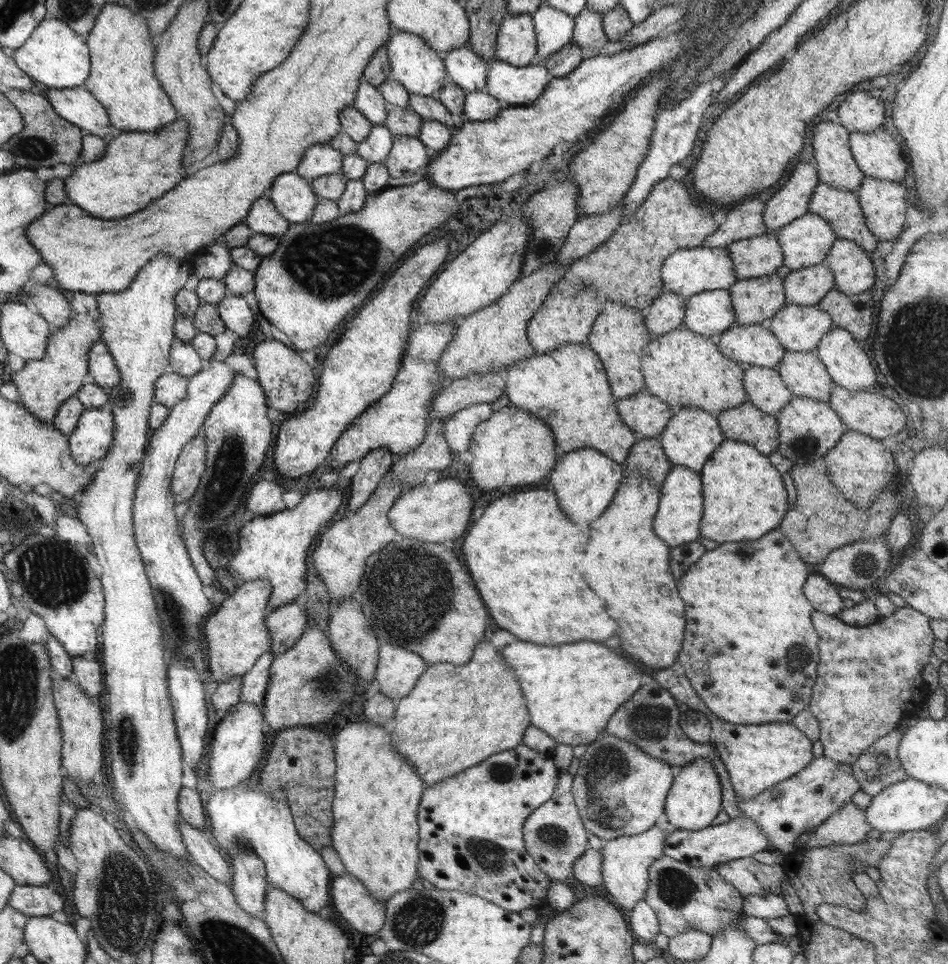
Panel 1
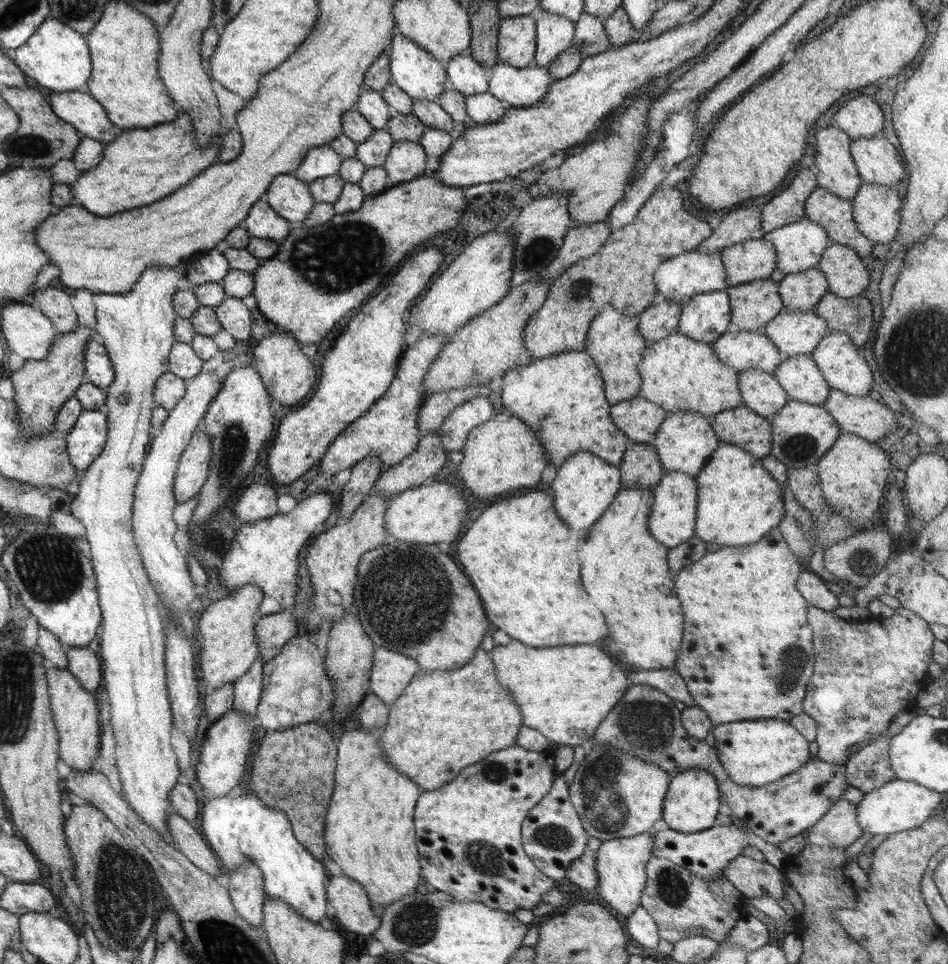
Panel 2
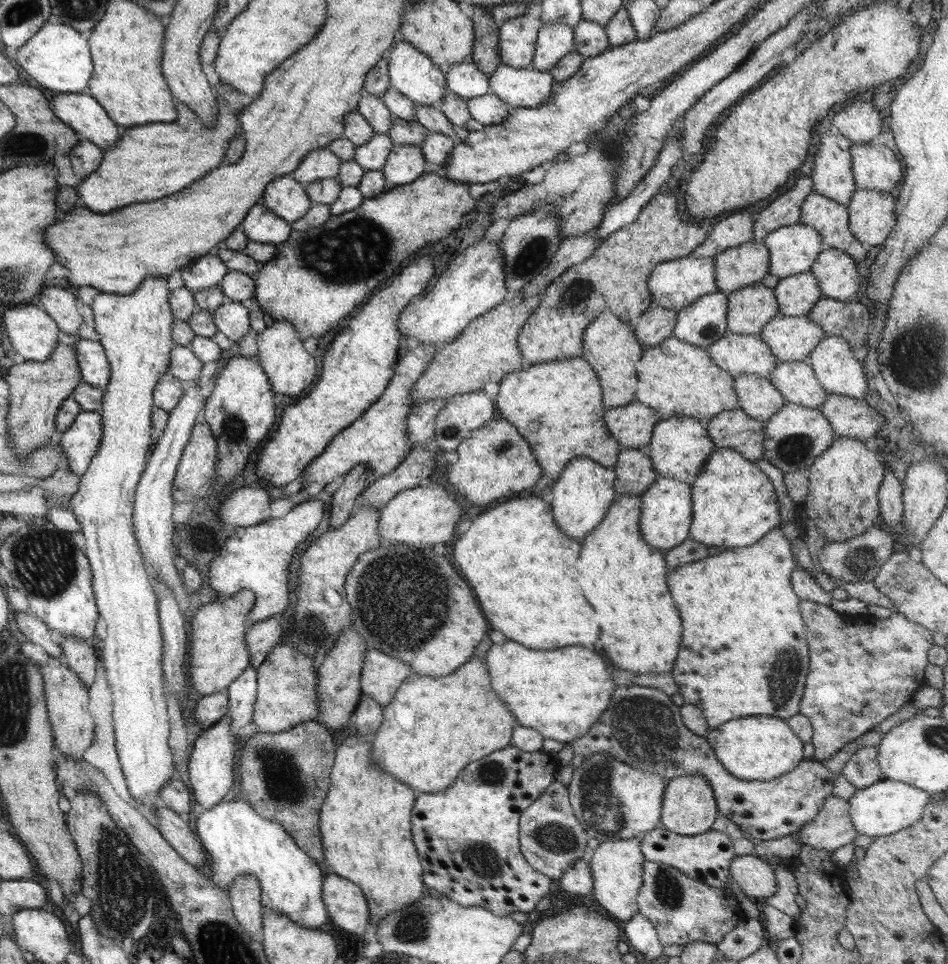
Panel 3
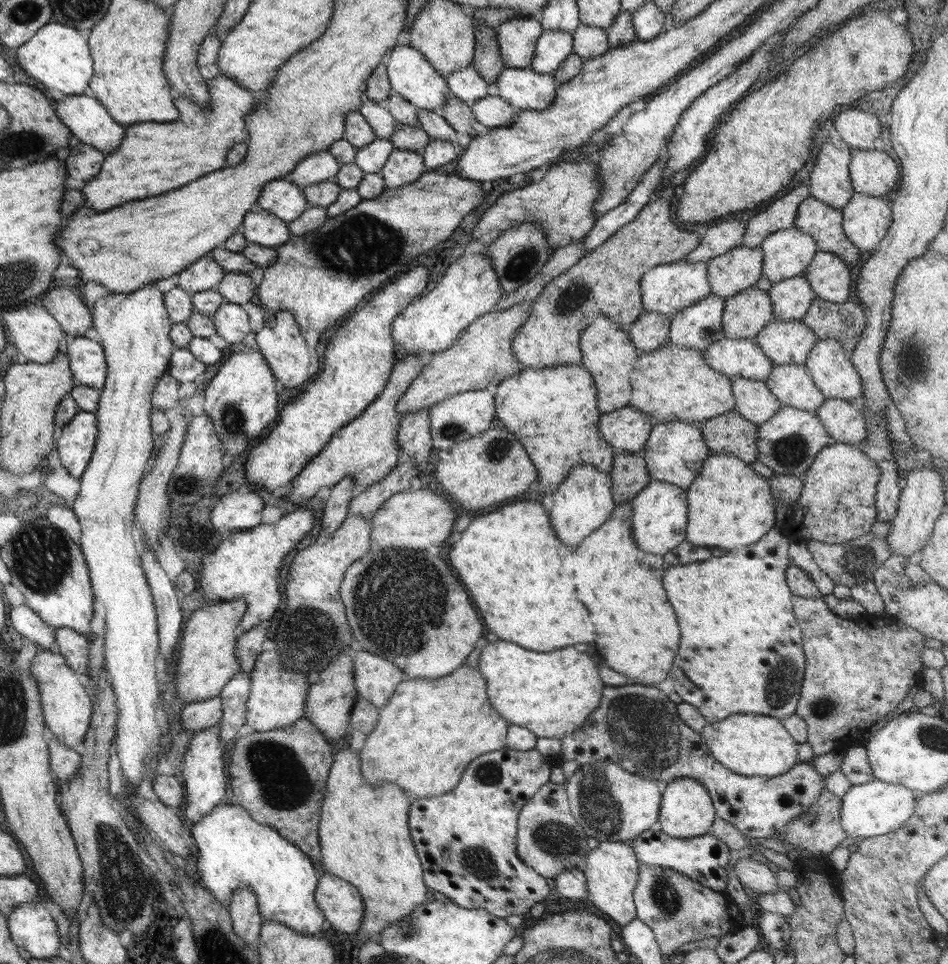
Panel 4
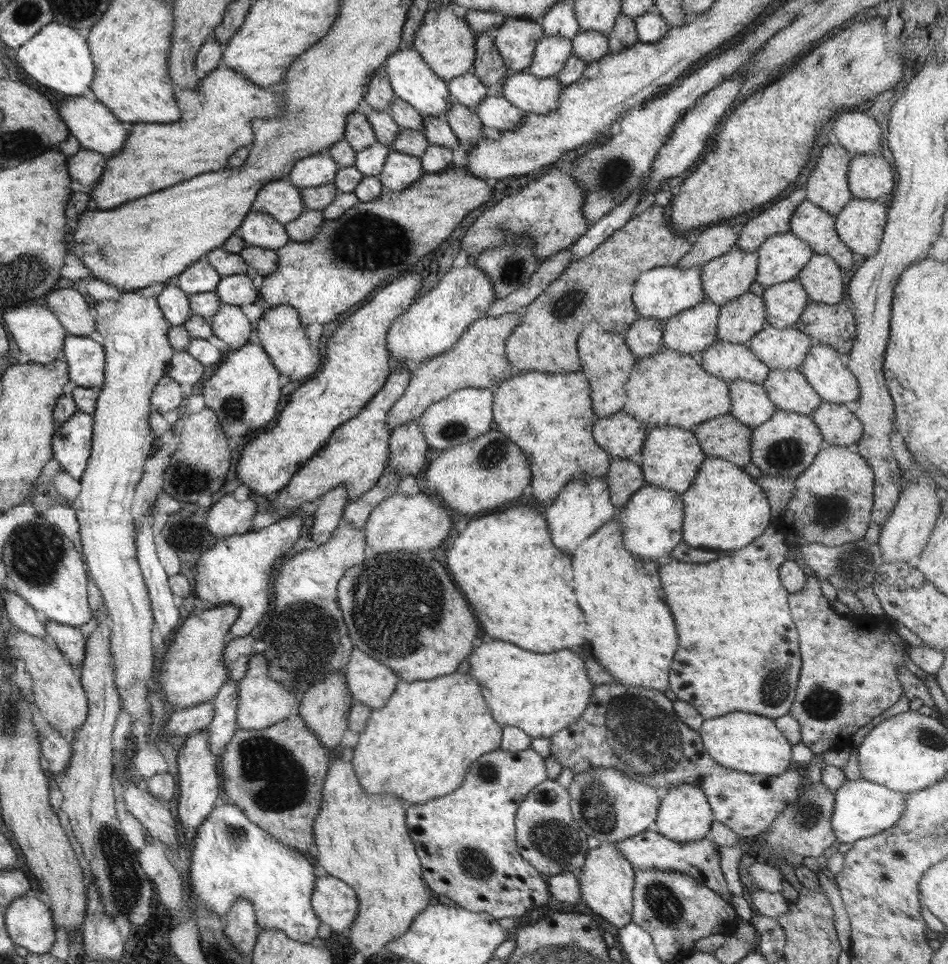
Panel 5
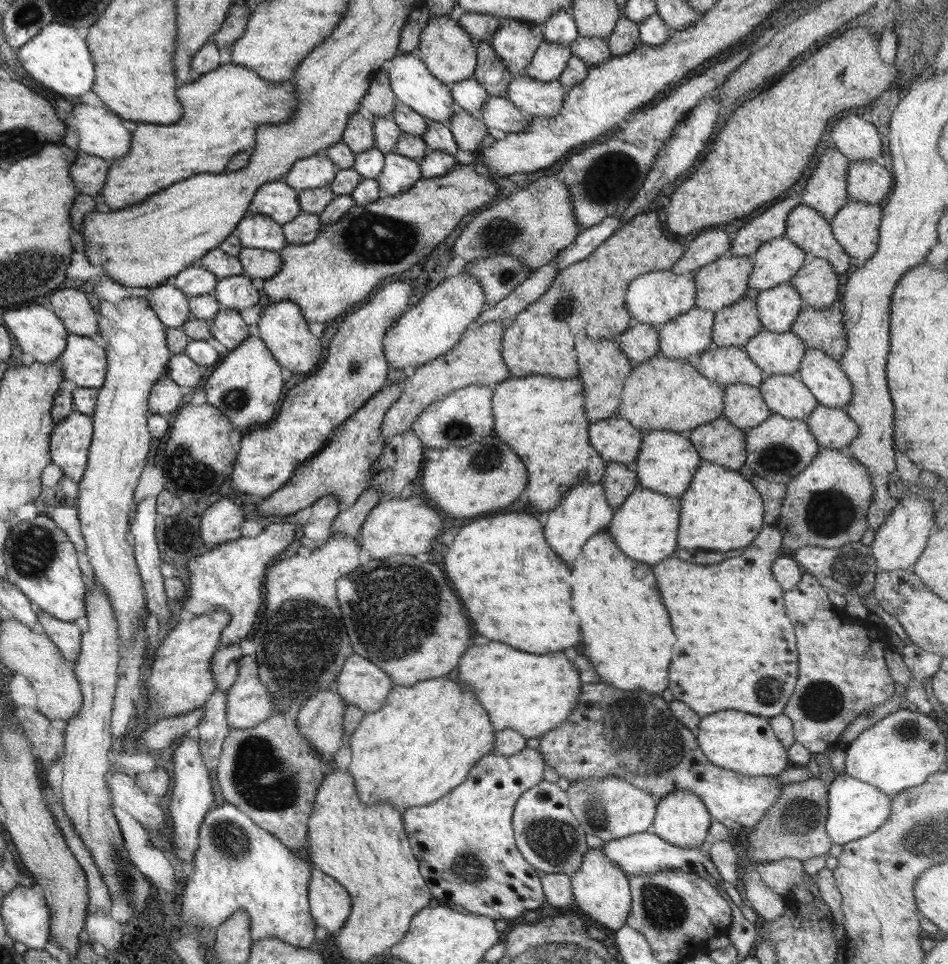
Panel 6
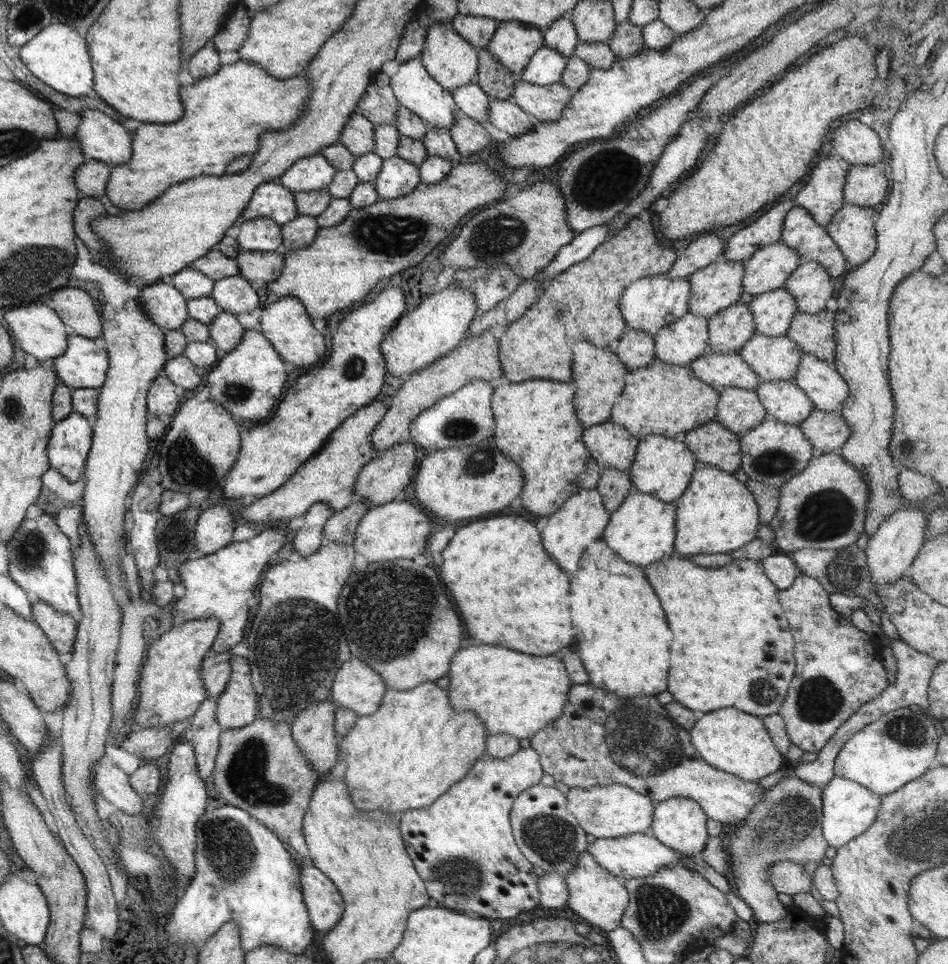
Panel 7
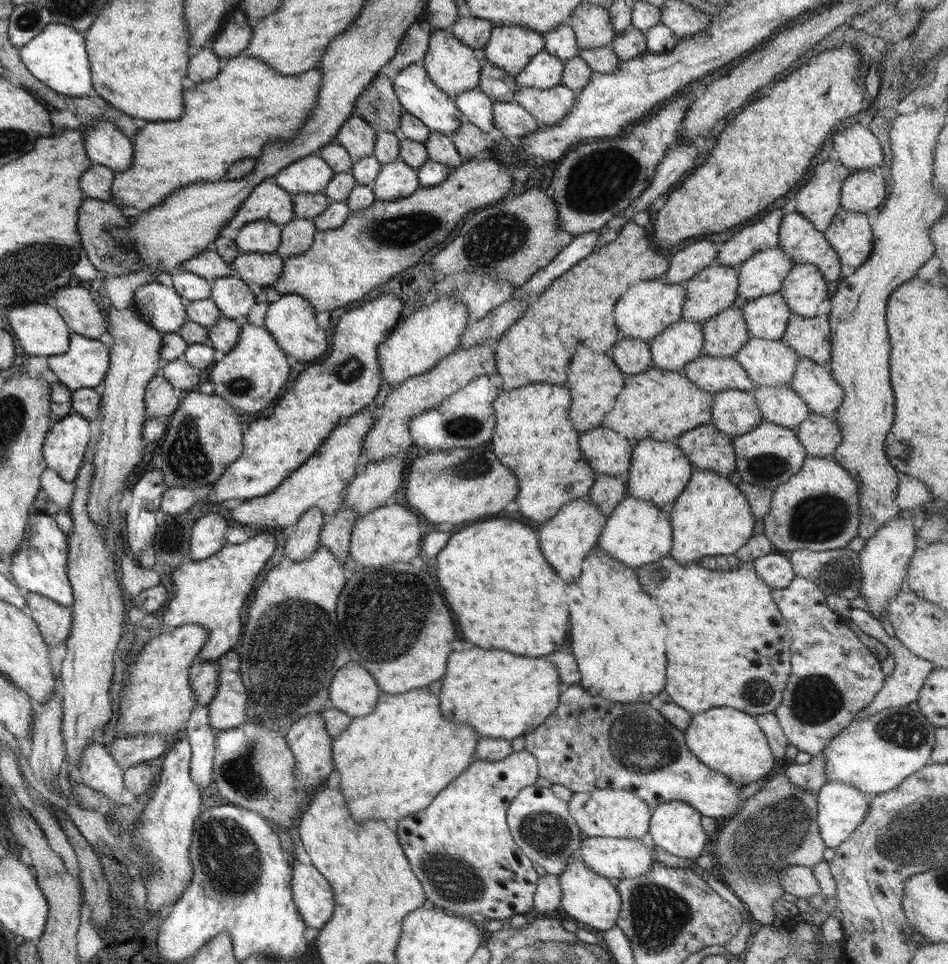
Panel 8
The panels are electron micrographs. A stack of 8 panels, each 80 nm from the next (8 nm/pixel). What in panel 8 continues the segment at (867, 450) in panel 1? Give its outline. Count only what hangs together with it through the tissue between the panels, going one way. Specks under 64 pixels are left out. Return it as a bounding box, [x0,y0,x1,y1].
[762,456,860,551]

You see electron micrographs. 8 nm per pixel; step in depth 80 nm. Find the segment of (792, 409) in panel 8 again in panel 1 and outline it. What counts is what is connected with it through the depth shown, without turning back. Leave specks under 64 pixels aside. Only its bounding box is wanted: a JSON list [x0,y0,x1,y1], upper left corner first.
[774,350,836,402]

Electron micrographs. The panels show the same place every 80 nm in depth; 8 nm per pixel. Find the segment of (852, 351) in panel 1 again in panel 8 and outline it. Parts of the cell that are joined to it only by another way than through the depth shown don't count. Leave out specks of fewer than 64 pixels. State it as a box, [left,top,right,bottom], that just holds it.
[788,358,843,416]

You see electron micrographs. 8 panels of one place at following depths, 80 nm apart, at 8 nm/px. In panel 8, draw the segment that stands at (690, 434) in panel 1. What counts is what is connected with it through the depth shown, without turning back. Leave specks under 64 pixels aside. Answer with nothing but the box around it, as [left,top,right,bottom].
[626,438,695,508]

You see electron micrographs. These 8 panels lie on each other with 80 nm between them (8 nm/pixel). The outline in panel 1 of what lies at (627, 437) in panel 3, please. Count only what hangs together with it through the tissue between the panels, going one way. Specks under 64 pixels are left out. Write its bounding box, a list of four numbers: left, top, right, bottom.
[615,389,676,440]

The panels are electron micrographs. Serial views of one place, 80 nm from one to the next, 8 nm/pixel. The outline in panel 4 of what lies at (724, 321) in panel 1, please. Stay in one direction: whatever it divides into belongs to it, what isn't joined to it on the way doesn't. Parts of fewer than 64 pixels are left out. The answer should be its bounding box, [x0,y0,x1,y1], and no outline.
[669,294,725,350]

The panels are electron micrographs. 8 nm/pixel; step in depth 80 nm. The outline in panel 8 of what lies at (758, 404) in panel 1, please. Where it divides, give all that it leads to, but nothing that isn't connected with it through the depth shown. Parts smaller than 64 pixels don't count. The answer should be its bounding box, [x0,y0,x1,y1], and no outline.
[709,391,764,438]

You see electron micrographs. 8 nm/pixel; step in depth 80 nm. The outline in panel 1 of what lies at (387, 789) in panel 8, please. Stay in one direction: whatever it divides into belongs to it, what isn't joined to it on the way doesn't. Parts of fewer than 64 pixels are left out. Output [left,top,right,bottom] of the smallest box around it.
[390,639,530,787]

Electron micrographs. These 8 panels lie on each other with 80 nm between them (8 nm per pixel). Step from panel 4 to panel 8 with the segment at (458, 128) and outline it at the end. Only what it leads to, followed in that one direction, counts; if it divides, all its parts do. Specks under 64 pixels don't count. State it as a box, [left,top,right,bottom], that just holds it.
[450,122,494,160]

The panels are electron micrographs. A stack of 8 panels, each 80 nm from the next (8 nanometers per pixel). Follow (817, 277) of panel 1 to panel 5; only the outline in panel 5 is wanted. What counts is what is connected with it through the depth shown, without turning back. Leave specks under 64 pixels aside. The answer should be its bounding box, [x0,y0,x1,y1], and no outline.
[761,279,810,330]

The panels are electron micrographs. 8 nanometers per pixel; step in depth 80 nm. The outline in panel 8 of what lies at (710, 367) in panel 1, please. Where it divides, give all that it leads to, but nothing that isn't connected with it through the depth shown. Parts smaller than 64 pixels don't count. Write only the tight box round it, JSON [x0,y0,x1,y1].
[601,366,714,445]

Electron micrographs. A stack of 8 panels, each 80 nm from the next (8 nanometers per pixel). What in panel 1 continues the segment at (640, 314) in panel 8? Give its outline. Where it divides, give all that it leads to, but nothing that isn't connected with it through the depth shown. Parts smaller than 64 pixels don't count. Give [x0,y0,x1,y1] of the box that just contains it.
[661,246,738,299]

